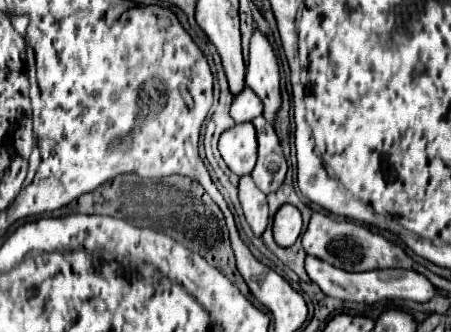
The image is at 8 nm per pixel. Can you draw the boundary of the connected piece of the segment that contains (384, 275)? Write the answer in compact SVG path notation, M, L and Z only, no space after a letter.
M306 257L306 273L308 277L328 295L344 301L358 301L358 303L376 303L382 299L412 299L412 301L428 301L434 297L434 287L430 281L422 279L420 273L404 271L404 269L382 269L382 271L366 271L366 273L348 273L326 265L326 261L318 261L314 257Z

